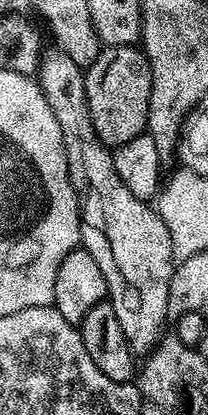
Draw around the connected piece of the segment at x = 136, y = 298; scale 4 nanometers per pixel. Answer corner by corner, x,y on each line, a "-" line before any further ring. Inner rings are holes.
56,51
54,55
48,60
46,57
40,63
37,69
37,83
43,91
45,103
57,118
57,126
61,126
69,178
76,196
79,197
82,243
93,254
93,258
97,258
101,274
105,274
107,300
113,306
113,314
117,314
117,322
121,322
127,345
133,350
154,349
160,343
159,335
163,332
163,323
166,322
167,316
169,317
169,282
175,273
177,263
173,254
173,238
169,238
169,230
158,211
148,201
138,200
129,191
129,186
121,182
121,174
117,174
112,149
103,144
97,130
93,130
93,118
89,118
87,91
83,85
84,69
78,68
73,58
69,58
69,54

